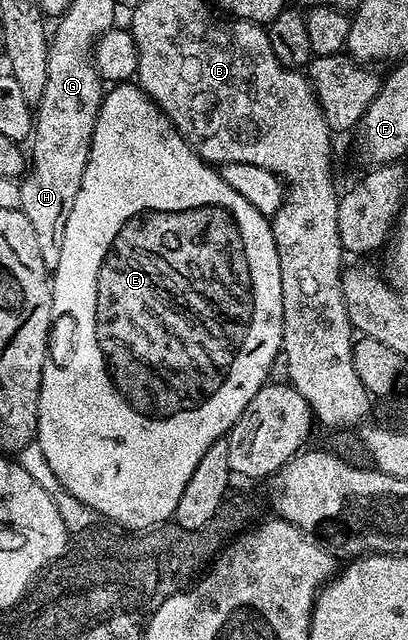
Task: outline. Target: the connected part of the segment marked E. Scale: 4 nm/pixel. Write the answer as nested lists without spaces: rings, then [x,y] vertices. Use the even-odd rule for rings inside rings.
[[[121,82],[104,93],[101,109],[98,112],[98,120],[94,126],[93,141],[90,142],[89,160],[86,162],[86,168],[83,170],[83,182],[79,194],[75,194],[75,206],[71,206],[71,214],[67,218],[67,226],[63,230],[63,250],[59,254],[57,267],[52,269],[51,283],[53,286],[53,307],[58,313],[66,312],[73,319],[73,349],[69,352],[69,361],[60,368],[53,362],[46,363],[41,379],[41,393],[39,394],[39,414],[37,415],[37,427],[45,432],[43,445],[46,454],[48,466],[54,471],[55,477],[58,478],[62,487],[71,495],[78,499],[96,514],[98,517],[106,516],[113,524],[118,524],[121,530],[148,530],[158,527],[166,522],[173,520],[175,506],[179,506],[179,498],[183,498],[183,489],[187,487],[187,482],[191,474],[195,474],[195,466],[199,466],[199,458],[207,454],[207,450],[216,440],[222,439],[232,428],[235,422],[247,410],[247,402],[259,394],[259,390],[270,379],[273,371],[273,364],[279,357],[281,350],[281,331],[283,330],[283,286],[279,278],[279,254],[275,250],[275,238],[270,221],[255,206],[227,182],[223,182],[220,171],[211,167],[206,161],[202,160],[196,152],[193,151],[190,144],[184,140],[177,131],[174,130],[173,124],[166,116],[161,115],[161,107],[155,101],[149,99],[140,87],[133,82]]]

